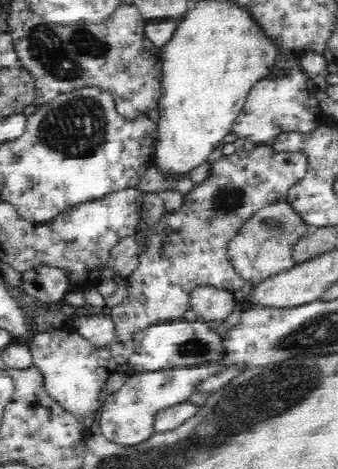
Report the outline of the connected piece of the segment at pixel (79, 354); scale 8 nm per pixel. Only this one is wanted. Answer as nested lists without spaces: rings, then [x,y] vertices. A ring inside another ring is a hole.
[[[71,321],[58,329],[35,330],[30,335],[28,346],[31,348],[33,366],[37,367],[44,377],[45,389],[51,397],[61,402],[63,408],[83,416],[85,426],[97,419],[101,401],[99,392],[105,381],[116,372],[118,364],[107,348],[98,348],[75,331]]]

